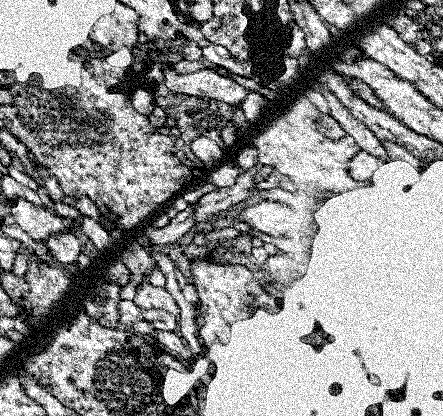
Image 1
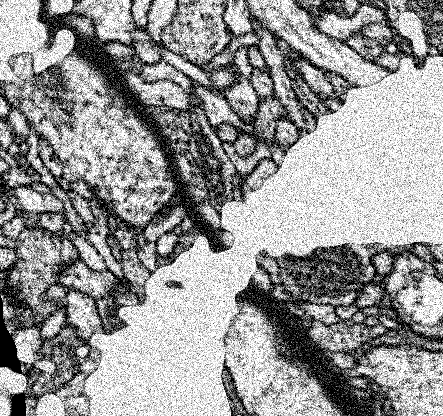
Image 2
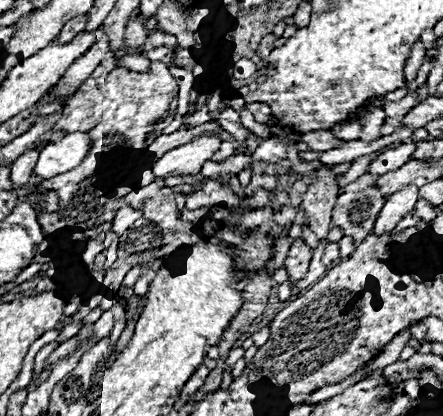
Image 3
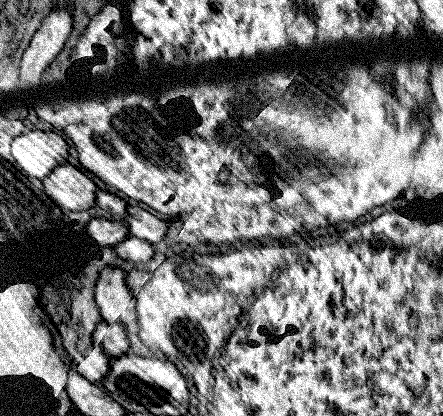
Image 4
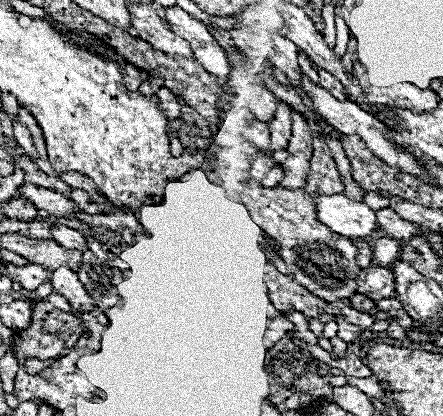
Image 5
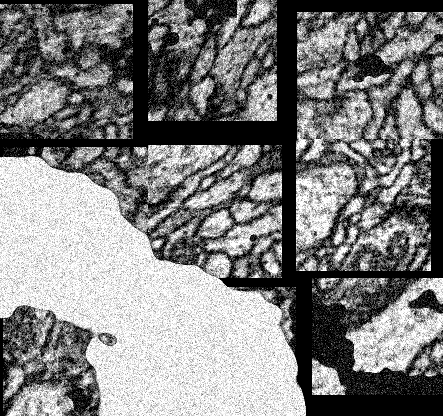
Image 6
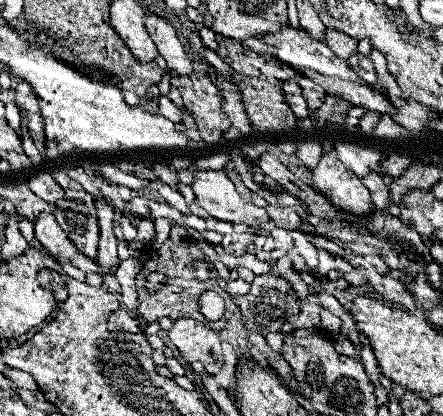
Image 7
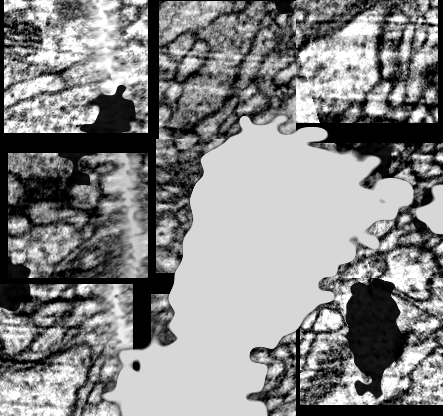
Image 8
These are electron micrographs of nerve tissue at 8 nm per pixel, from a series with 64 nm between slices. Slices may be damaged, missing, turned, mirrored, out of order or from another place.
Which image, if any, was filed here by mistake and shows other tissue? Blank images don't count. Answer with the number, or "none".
4

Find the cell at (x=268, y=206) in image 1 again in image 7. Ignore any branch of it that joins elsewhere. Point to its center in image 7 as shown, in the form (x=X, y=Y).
(x=213, y=192)

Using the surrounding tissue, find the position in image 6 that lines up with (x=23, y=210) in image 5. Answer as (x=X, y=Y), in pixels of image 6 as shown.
(x=260, y=187)

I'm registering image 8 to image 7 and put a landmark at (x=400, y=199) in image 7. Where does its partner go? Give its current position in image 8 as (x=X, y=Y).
(x=72, y=227)

